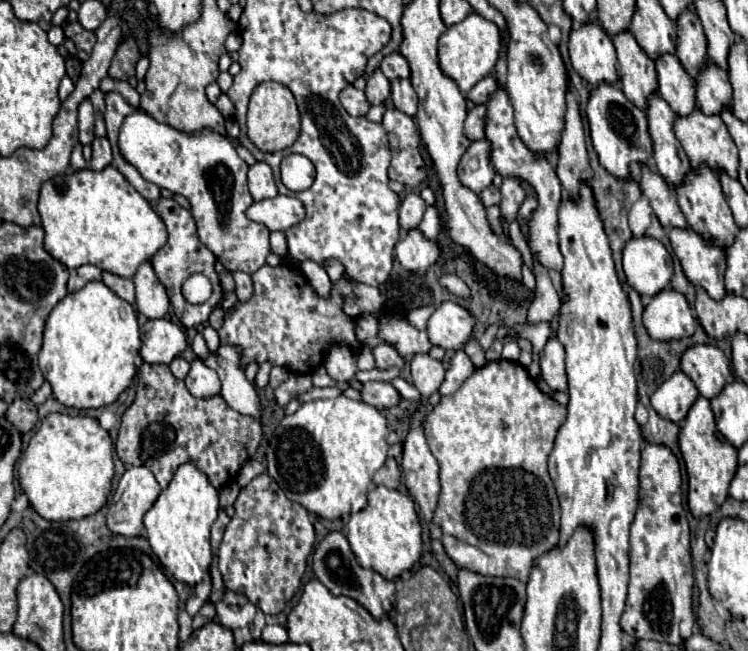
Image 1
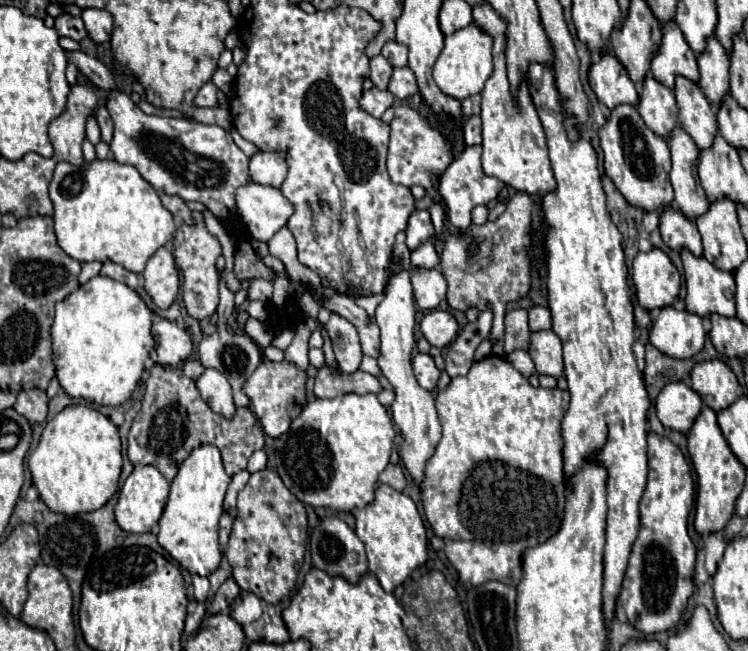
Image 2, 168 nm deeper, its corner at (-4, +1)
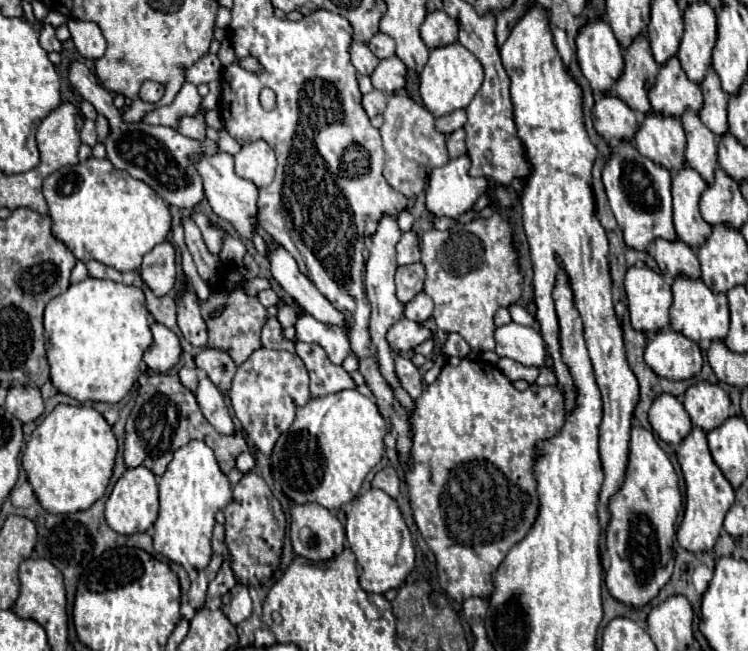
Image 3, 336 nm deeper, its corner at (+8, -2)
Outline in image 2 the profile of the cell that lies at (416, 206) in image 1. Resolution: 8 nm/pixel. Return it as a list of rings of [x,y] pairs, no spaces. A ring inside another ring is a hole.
[[[416,210],[406,228],[406,246],[408,250],[416,250],[422,242],[430,240],[434,236],[434,226],[430,220],[430,214],[426,210]]]

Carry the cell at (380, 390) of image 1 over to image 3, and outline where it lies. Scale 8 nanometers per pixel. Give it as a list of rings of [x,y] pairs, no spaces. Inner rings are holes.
[[[296,343],[296,353],[304,361],[310,373],[310,393],[312,397],[324,397],[330,393],[338,393],[344,389],[354,389],[350,373],[342,367],[332,365],[326,357],[326,351],[316,343]]]

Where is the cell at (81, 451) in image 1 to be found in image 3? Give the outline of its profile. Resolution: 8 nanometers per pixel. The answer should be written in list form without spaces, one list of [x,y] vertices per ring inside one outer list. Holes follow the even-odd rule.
[[[58,405],[30,435],[22,455],[22,467],[36,499],[48,513],[76,513],[100,499],[110,483],[116,437],[106,419],[92,407]]]

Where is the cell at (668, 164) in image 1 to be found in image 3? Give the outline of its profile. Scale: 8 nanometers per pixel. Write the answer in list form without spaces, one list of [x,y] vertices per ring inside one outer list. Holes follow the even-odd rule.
[[[682,167],[672,173],[672,199],[674,199],[674,229],[678,239],[690,247],[700,247],[700,243],[710,235],[710,225],[702,219],[698,201],[700,193],[706,189],[706,181],[692,167]]]

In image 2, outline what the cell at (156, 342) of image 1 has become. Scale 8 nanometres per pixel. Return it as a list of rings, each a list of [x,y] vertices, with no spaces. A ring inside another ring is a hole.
[[[160,320],[152,324],[152,334],[156,336],[156,348],[152,350],[152,360],[162,366],[180,366],[192,354],[192,338],[188,332],[170,320]]]

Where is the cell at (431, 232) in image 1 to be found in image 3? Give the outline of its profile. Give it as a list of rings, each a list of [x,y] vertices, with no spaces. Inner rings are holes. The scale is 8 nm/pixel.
[[[412,263],[408,267],[398,267],[396,271],[396,293],[402,303],[408,303],[424,287],[424,265]]]

